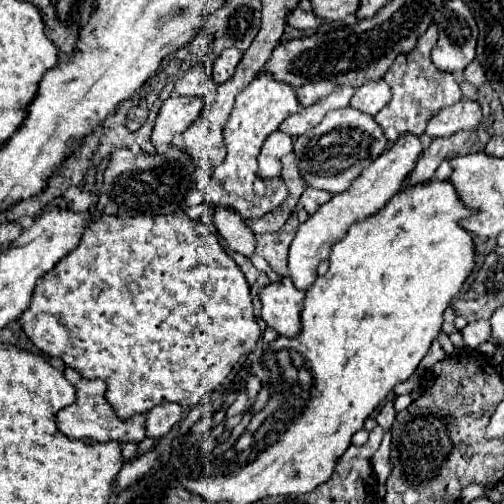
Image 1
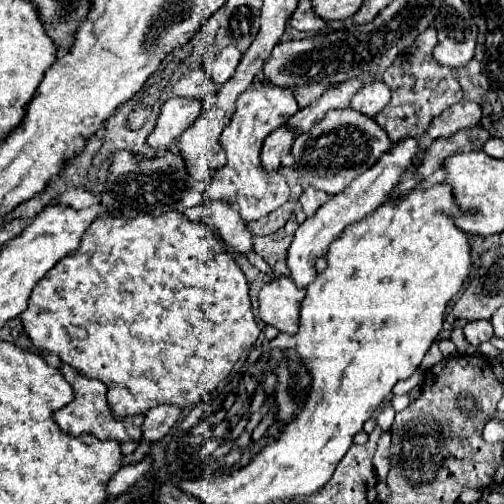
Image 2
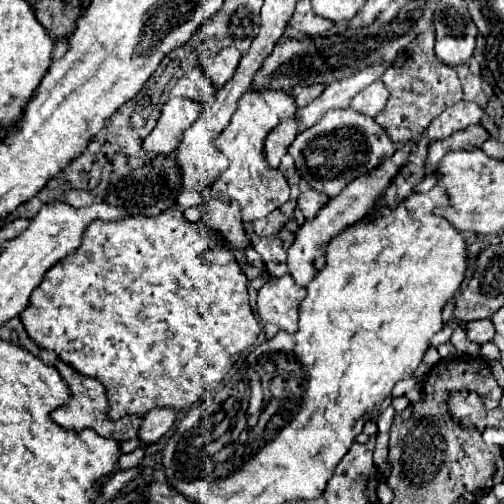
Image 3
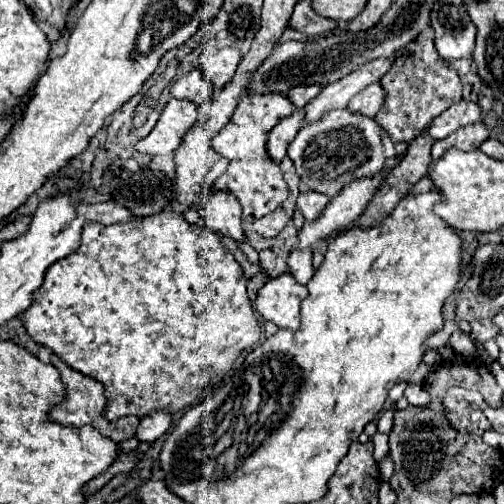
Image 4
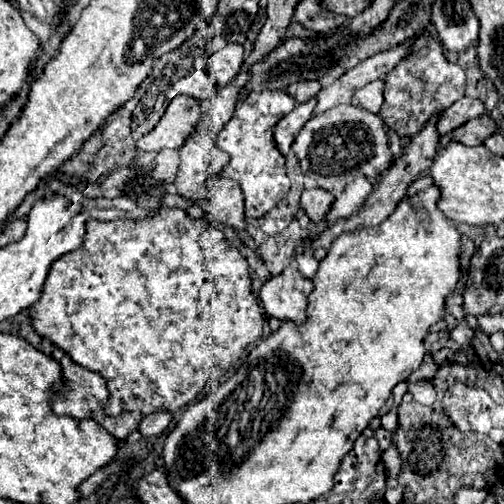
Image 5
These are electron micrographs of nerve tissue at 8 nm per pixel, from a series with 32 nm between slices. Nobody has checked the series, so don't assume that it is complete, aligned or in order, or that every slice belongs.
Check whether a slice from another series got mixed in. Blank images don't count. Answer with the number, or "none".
none

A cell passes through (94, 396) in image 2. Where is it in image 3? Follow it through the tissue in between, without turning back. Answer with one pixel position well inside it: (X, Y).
(88, 408)

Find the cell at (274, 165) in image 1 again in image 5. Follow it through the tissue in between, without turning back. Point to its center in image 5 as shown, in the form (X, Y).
(287, 130)

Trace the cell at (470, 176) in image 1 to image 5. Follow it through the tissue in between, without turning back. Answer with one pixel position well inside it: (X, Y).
(477, 186)

